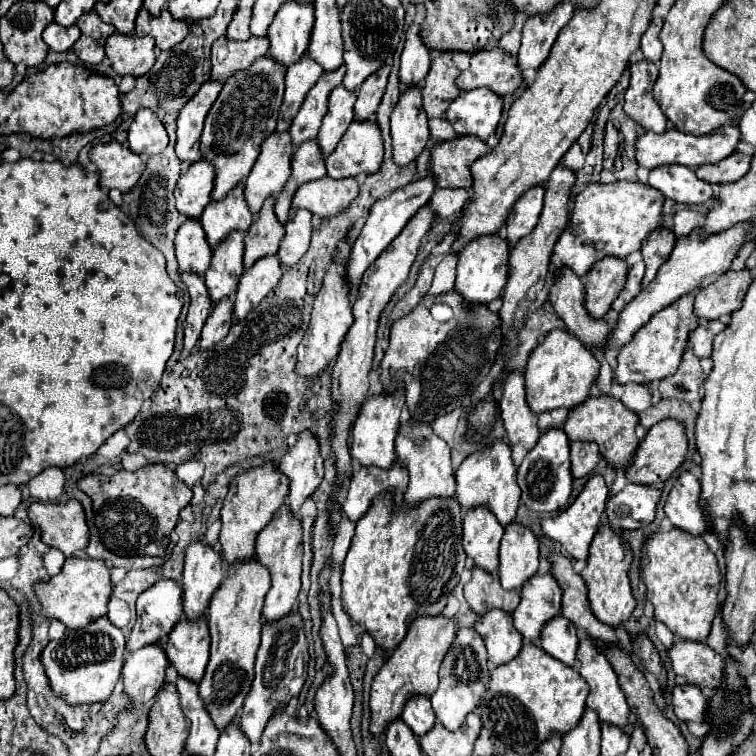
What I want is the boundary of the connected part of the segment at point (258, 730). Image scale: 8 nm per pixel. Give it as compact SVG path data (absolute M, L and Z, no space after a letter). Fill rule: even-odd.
M291 613L275 623L263 623L261 647L257 651L257 661L255 661L255 681L239 717L239 727L253 745L259 743L269 717L277 709L287 705L293 695L299 695L307 679L307 671L305 671L307 661L309 661L307 639L303 633L303 621L299 613Z

